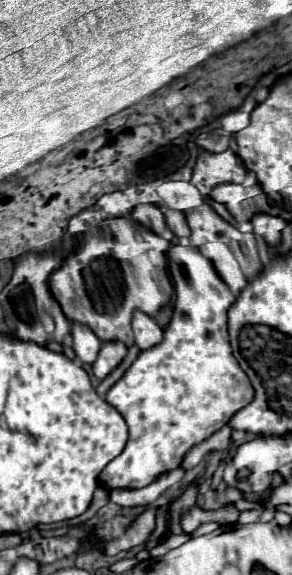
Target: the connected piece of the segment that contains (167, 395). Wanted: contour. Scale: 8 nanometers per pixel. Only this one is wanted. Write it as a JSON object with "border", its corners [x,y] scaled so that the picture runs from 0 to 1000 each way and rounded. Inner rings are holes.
{"border":[[[589,426],[575,433],[575,464],[596,489],[603,530],[582,565],[562,576],[562,593],[507,610],[486,610],[425,656],[370,680],[363,697],[425,725],[445,760],[432,781],[384,798],[342,823],[342,843],[370,854],[384,850],[479,850],[534,837],[555,823],[616,812],[630,791],[651,777],[726,760],[753,743],[767,743],[788,725],[842,708],[870,694],[870,677],[849,652],[808,631],[788,586],[781,586],[781,537],[808,523],[781,496],[740,478],[726,457],[671,433]]]}

